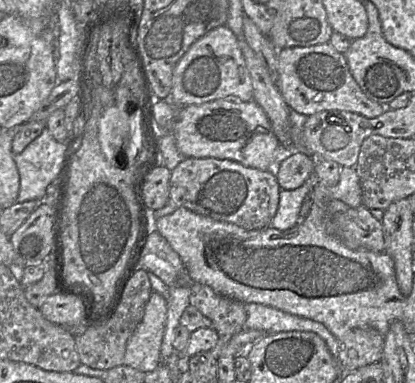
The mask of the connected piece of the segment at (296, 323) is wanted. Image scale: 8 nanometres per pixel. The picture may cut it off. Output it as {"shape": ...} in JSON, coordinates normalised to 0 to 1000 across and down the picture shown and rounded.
{"shape":[[[622,791],[588,796],[595,820],[590,859],[631,862],[643,875],[692,864],[754,867],[783,890],[800,930],[814,940],[814,885],[778,846],[689,817],[653,799]]]}

